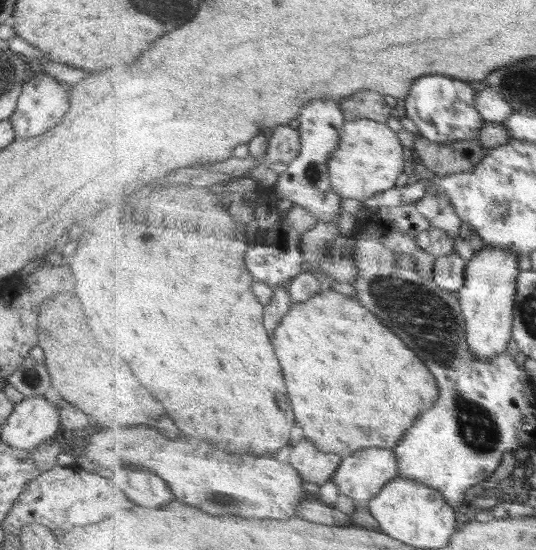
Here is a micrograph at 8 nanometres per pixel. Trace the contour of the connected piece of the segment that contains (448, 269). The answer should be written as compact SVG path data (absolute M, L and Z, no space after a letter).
M458 252L438 257L436 277L433 279L444 290L459 294L467 281L468 262Z

